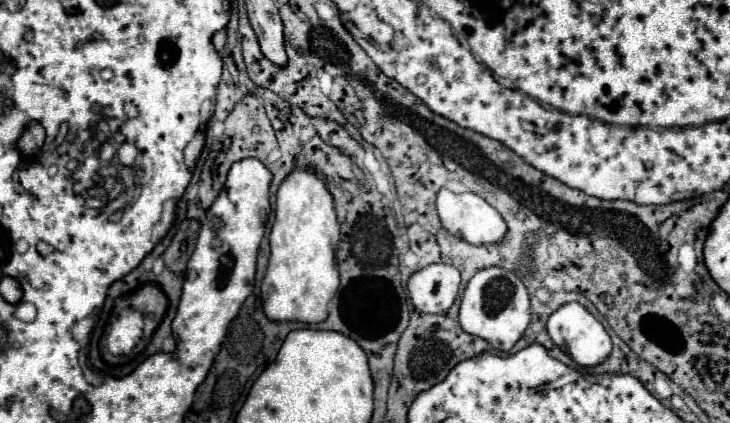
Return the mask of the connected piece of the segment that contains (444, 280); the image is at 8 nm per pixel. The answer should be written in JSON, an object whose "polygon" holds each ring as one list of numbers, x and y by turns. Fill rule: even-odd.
{"polygon":[[429,264,411,274,407,290,419,312,445,312,459,294,459,270,449,264]]}

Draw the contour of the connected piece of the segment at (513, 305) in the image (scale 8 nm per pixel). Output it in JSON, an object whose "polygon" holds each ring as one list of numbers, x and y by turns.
{"polygon":[[489,266,483,270,477,270,469,284,465,286,465,292,461,296,461,310,459,310,459,324,467,334,475,334,479,338,485,338,491,342,497,350,511,350,513,344,523,336,525,328,529,326,531,310,529,310,529,292,521,278,517,278,513,272]]}

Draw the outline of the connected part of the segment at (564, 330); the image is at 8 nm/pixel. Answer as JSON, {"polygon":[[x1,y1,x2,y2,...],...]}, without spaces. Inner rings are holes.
{"polygon":[[567,302,567,304,559,306,547,320,547,332,549,332,551,340,561,350,565,350,579,366,595,366,595,364,599,364,603,358,607,358,611,354,611,338,609,338,607,330,579,302]]}

